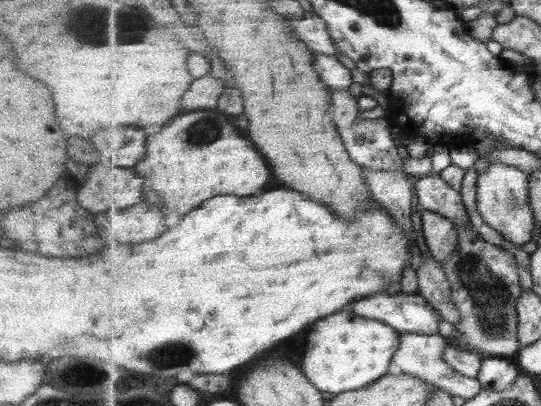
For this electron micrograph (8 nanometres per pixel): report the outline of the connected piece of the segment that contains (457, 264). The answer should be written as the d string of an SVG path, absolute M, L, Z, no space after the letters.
M472 226L456 227L460 233L460 249L454 257L442 262L442 268L452 281L453 302L462 316L462 321L454 324L458 336L450 339L449 345L464 352L478 352L484 357L506 357L519 353L522 343L518 302L523 295L518 271L520 264L513 253L485 241Z

